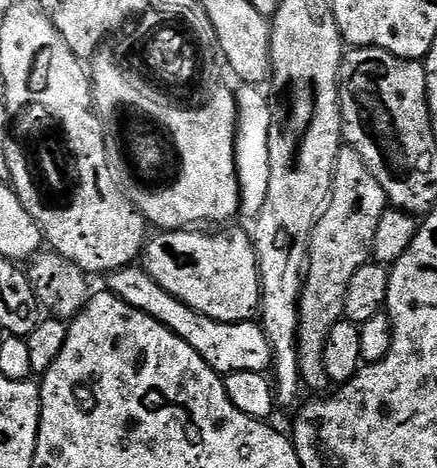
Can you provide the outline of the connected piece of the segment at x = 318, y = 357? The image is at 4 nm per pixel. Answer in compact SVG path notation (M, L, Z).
M342 148L338 152L331 170L331 181L333 190L329 194L329 201L325 203L321 219L317 221L309 241L307 273L301 287L301 302L297 305L297 367L301 373L302 383L308 389L310 386L313 390L321 390L317 392L330 389L331 383L323 368L323 348L327 344L327 336L331 336L331 328L335 328L335 324L342 321L344 300L352 277L362 265L370 261L375 232L379 227L380 218L387 209L383 188L375 180L375 176L371 176L367 164L363 164L363 160L354 150Z

